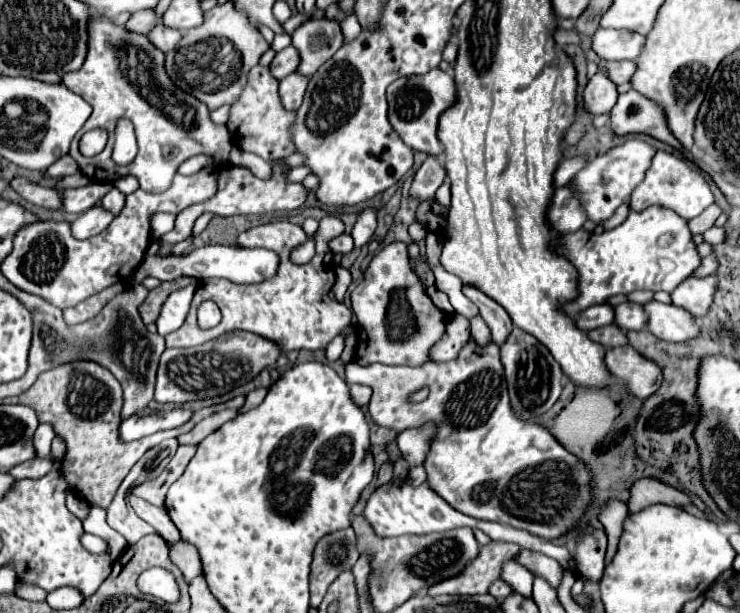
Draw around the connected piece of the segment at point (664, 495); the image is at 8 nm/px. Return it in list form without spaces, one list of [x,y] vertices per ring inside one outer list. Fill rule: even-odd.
[[[643,478],[641,482],[635,482],[635,486],[631,488],[631,498],[629,498],[629,510],[641,510],[643,506],[651,506],[651,504],[689,504],[689,498],[679,492],[677,488],[671,488],[667,484],[661,484],[659,480],[653,478]]]

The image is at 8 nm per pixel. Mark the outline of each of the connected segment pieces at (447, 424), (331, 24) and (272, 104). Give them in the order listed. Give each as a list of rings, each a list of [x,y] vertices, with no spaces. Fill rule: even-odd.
[[[473,338],[461,348],[457,358],[449,362],[427,362],[421,366],[383,366],[369,364],[361,366],[355,360],[345,364],[345,382],[363,384],[373,390],[369,402],[369,414],[375,424],[403,432],[409,428],[421,428],[427,422],[437,424],[437,436],[429,446],[423,468],[427,472],[427,484],[455,510],[479,518],[501,522],[519,530],[525,530],[533,536],[551,540],[563,532],[575,528],[587,508],[591,506],[591,488],[589,488],[589,470],[573,454],[567,454],[551,434],[539,424],[523,422],[515,418],[509,396],[507,382],[503,376],[503,364],[499,358],[499,346],[491,340],[487,346],[479,346]],[[427,386],[429,398],[425,402],[409,404],[407,394]],[[523,472],[523,488],[509,488],[513,476]]]
[[[329,18],[303,22],[293,32],[293,46],[299,52],[297,72],[311,78],[343,46],[339,22]]]
[[[255,66],[247,76],[247,84],[241,90],[237,102],[229,110],[227,130],[231,140],[235,138],[235,146],[271,162],[275,158],[283,158],[295,152],[295,146],[291,146],[291,140],[287,134],[287,126],[291,126],[293,118],[295,118],[295,112],[283,110],[279,102],[279,80],[271,78],[271,72],[267,70],[267,66]]]

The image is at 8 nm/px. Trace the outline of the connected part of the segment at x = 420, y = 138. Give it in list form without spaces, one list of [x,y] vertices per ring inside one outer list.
[[[433,68],[429,74],[423,76],[407,76],[395,80],[387,88],[387,102],[389,102],[389,122],[399,132],[403,142],[413,150],[427,152],[431,156],[443,154],[443,144],[437,138],[437,126],[441,114],[451,108],[457,100],[455,78],[443,72],[441,68]]]

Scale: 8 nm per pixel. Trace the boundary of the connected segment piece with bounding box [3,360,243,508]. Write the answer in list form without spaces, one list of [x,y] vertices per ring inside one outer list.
[[[77,360],[77,362],[63,364],[57,370],[47,370],[43,374],[39,374],[37,382],[27,392],[13,396],[13,398],[5,398],[3,404],[31,406],[37,412],[37,418],[41,424],[49,420],[55,434],[67,442],[67,454],[63,458],[63,468],[61,468],[67,484],[75,492],[81,492],[81,496],[87,502],[97,502],[99,506],[107,508],[111,504],[117,488],[121,486],[123,478],[129,474],[133,464],[151,446],[159,444],[165,438],[189,432],[197,422],[201,422],[203,418],[207,418],[219,410],[239,408],[243,404],[243,396],[237,396],[225,404],[215,404],[215,406],[197,410],[189,418],[189,422],[185,422],[183,426],[151,434],[151,436],[135,440],[131,444],[117,440],[119,424],[121,424],[119,412],[123,406],[123,390],[119,386],[117,378],[97,362],[79,362]]]

